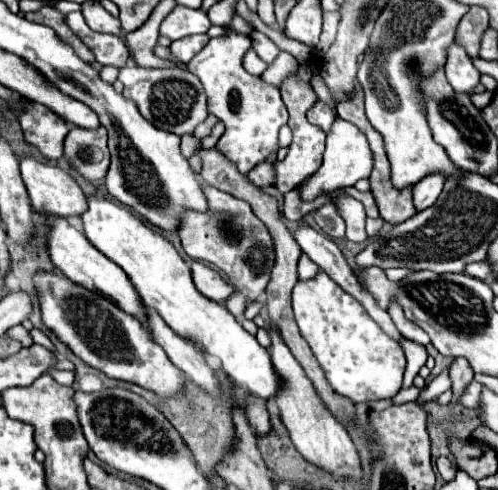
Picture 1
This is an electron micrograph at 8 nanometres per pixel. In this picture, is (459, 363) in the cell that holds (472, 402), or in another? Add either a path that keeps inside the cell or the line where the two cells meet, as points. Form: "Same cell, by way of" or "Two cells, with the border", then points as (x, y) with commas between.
Two cells, with the border (459, 403), (459, 401), (461, 401), (461, 397), (464, 393), (464, 390), (466, 390), (466, 388), (474, 381)

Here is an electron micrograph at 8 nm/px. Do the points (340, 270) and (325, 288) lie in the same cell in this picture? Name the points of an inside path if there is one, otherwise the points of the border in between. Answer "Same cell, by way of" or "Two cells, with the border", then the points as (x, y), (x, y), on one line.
Two cells, with the border (321, 269), (334, 282), (337, 282), (342, 290), (345, 290), (358, 300), (364, 307), (364, 310), (366, 310), (367, 315), (370, 315), (372, 318)

